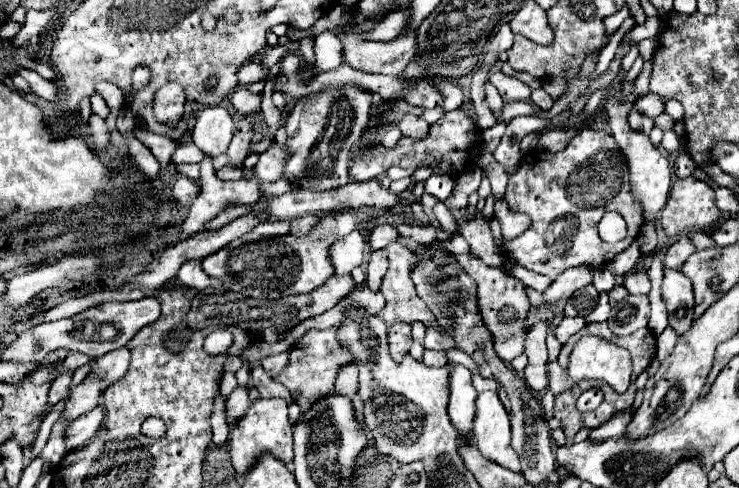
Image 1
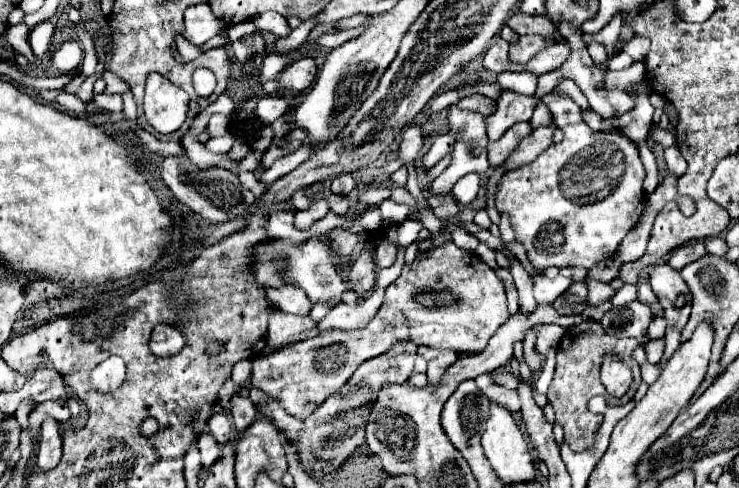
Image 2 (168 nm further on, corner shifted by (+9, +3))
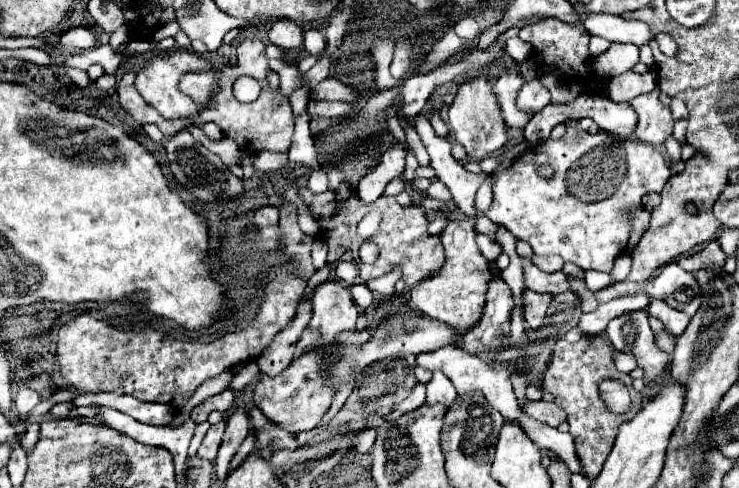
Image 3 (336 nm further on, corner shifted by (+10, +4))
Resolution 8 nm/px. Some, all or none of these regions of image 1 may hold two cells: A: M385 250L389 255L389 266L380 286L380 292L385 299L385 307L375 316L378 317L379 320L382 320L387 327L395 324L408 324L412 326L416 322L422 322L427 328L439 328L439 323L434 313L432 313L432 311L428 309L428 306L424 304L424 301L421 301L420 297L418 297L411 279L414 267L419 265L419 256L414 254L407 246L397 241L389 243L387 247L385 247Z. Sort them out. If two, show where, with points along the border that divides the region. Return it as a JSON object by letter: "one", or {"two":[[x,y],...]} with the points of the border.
{"A":"one"}

